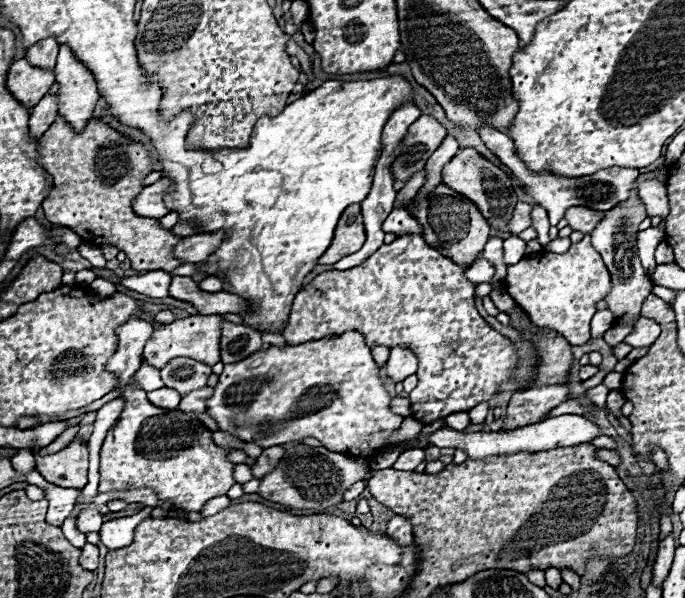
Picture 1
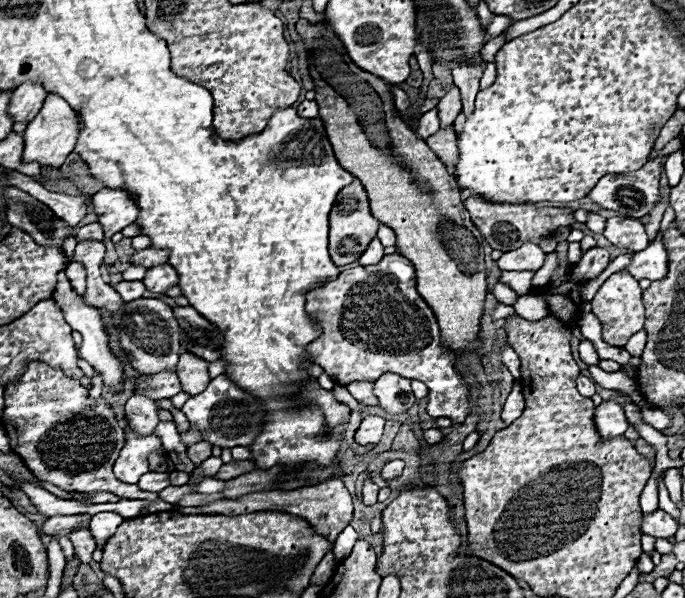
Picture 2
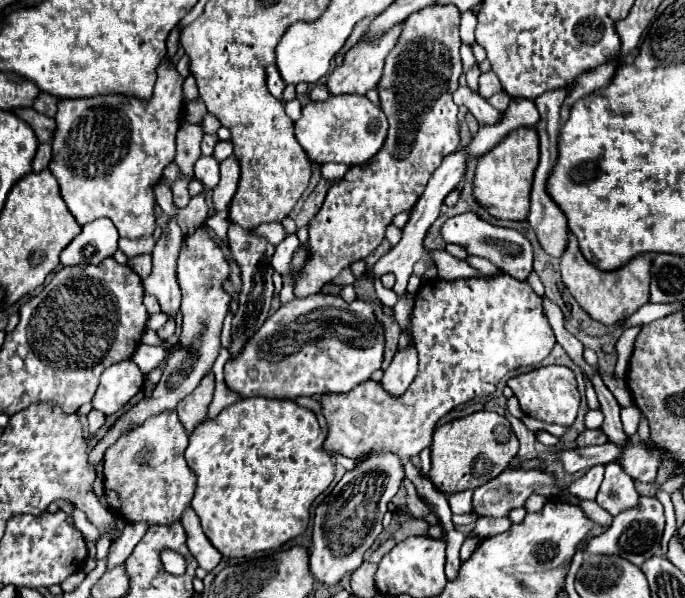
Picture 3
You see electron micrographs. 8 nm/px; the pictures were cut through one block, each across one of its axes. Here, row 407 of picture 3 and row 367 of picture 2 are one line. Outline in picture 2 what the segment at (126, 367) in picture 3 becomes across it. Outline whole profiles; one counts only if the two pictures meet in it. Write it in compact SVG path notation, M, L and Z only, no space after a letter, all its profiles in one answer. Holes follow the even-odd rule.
M60 270L60 272L58 272L58 286L56 286L52 298L54 298L56 304L62 308L64 318L66 318L66 322L72 326L72 330L76 330L76 332L82 334L82 344L80 344L80 348L78 348L80 356L82 356L86 362L90 362L90 366L92 366L94 370L100 372L100 376L102 376L102 380L104 380L104 386L108 386L108 390L110 390L112 394L120 394L122 388L124 388L124 368L122 368L120 356L116 356L116 352L112 352L112 348L110 348L110 336L108 336L106 328L104 328L104 320L102 320L100 310L94 308L94 306L88 306L88 304L84 302L84 298L72 290L70 280L68 280L68 276L66 276L66 270Z

